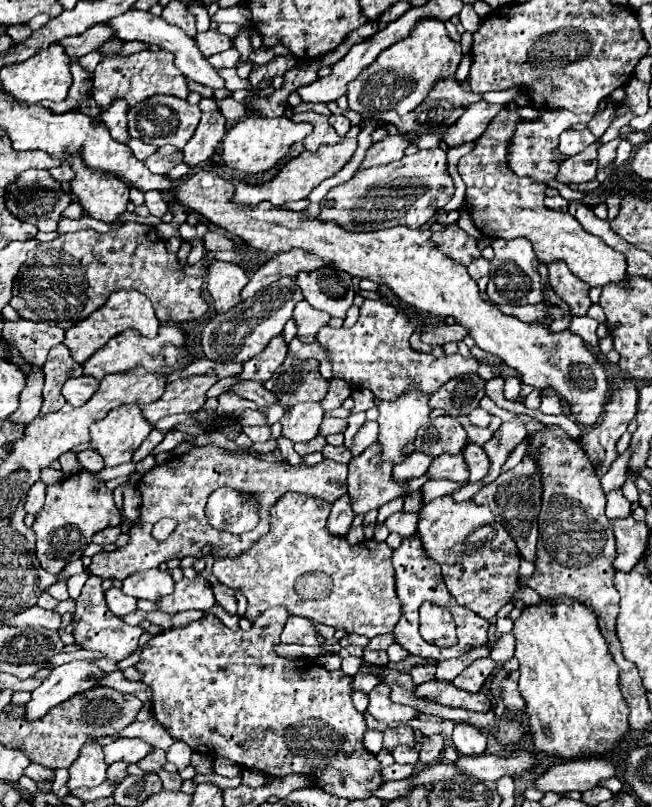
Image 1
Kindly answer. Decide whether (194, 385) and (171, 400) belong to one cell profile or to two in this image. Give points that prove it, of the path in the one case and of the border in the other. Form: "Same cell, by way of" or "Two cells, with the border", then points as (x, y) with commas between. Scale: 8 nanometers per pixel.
Same cell, by way of (175, 402)

